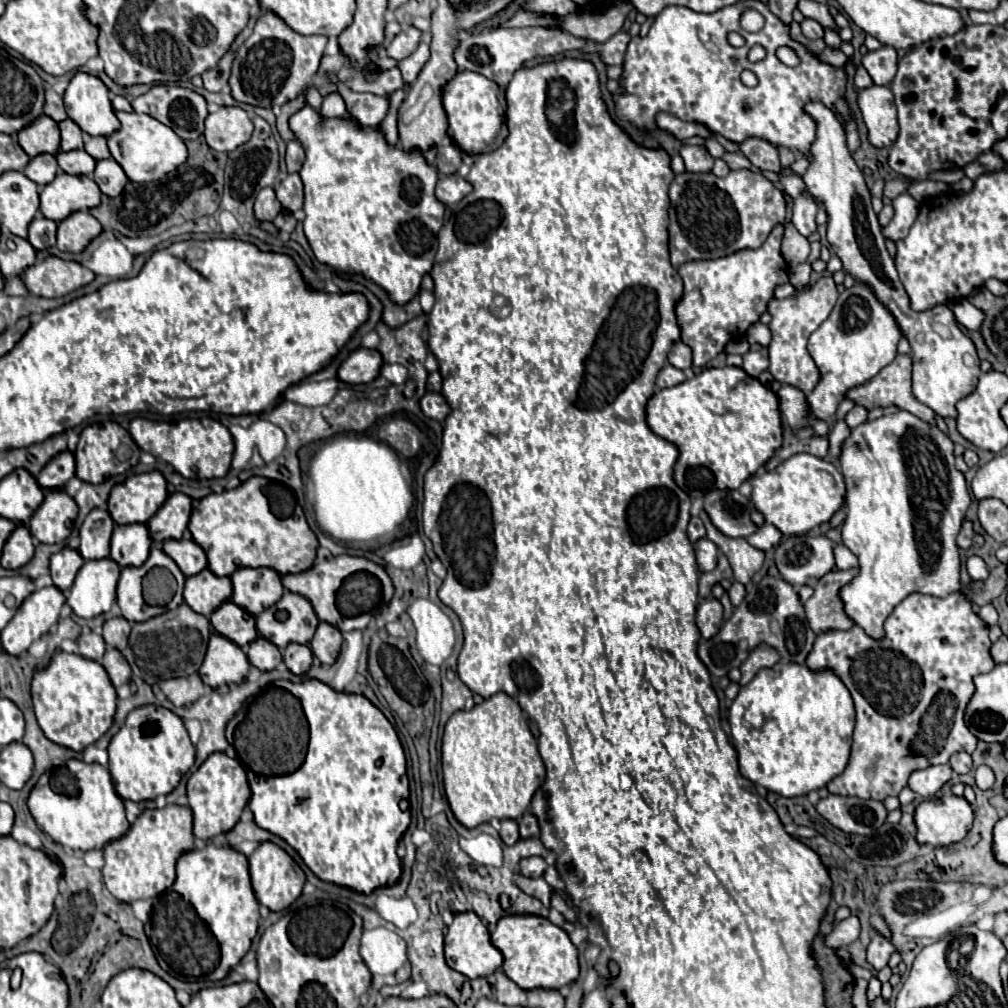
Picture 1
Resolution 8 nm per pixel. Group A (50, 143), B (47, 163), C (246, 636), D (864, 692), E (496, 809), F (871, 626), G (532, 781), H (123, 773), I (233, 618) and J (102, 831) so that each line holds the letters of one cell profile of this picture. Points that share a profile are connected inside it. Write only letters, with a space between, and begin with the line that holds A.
A
B
C I
D
E G
F
H
J

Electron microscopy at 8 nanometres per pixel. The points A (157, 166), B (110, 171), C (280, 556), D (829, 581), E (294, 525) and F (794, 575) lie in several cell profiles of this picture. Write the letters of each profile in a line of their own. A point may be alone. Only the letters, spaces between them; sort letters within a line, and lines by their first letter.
A
B
C E
D
F

